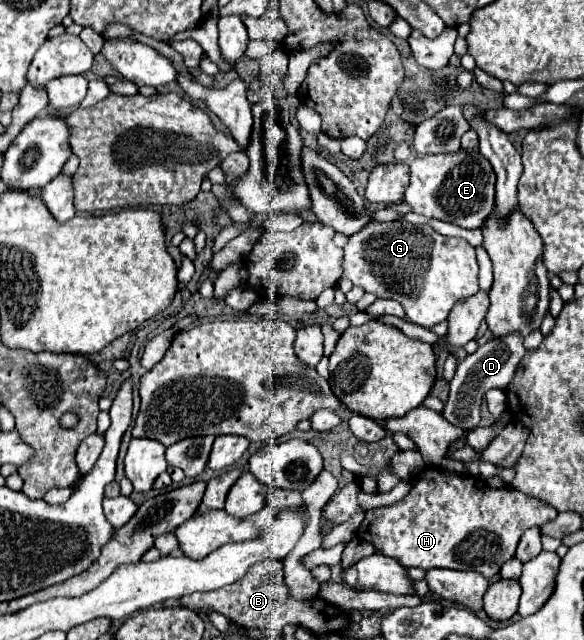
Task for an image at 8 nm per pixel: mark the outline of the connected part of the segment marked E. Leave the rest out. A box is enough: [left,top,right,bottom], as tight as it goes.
[404,152,494,228]

